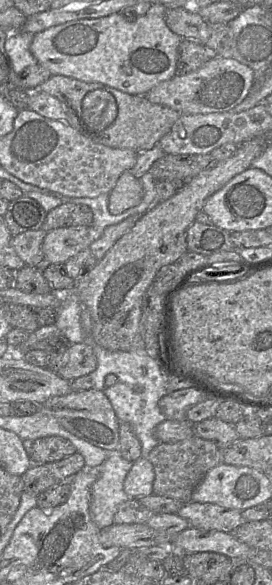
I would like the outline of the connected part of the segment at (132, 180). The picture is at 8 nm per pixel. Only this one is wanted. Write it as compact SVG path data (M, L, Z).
M130 171L121 174L115 187L109 192L108 209L118 215L141 203L144 190L140 179Z

